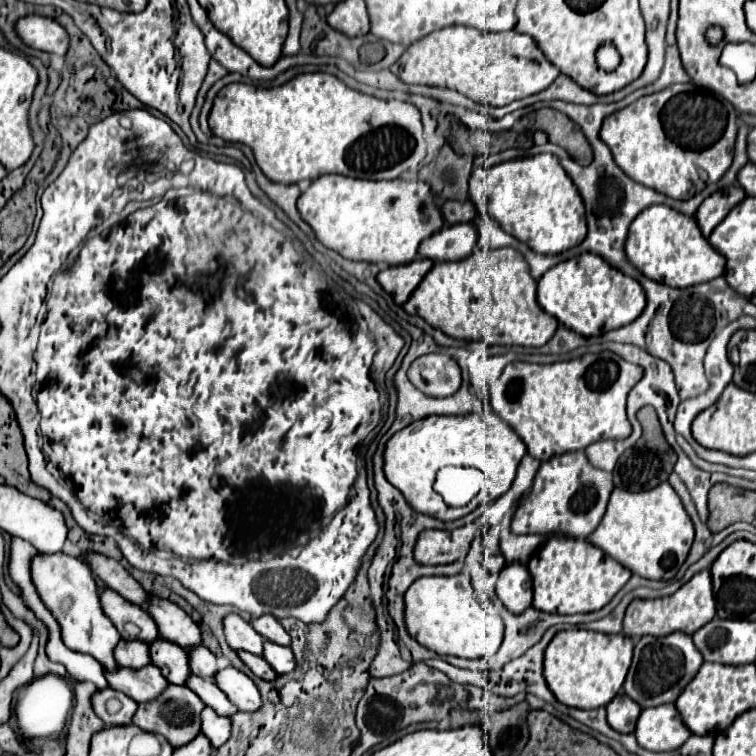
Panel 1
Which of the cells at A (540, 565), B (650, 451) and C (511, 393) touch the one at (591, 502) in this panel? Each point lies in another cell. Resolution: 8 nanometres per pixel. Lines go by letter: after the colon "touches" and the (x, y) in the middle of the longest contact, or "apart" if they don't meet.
A: touches (574, 538)
B: touches (613, 479)
C: touches (563, 453)

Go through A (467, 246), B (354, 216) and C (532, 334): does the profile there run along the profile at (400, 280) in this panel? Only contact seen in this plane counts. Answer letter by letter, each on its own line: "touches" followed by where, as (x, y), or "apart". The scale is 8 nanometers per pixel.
A: touches (427, 258)
B: touches (410, 261)
C: touches (418, 284)

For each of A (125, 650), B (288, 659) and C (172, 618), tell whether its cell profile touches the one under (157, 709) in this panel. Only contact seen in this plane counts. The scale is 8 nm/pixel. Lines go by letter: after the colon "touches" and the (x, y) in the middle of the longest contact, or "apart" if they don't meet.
A: apart
B: apart
C: apart

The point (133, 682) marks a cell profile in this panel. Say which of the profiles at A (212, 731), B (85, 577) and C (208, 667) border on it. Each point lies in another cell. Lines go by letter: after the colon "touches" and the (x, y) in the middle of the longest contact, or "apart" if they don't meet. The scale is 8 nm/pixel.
A: apart
B: touches (113, 671)
C: apart

